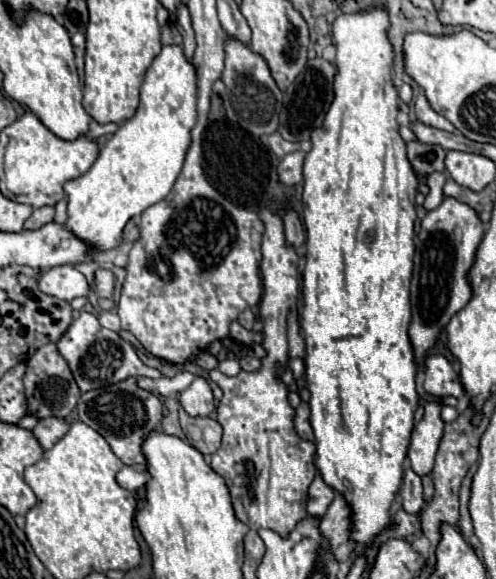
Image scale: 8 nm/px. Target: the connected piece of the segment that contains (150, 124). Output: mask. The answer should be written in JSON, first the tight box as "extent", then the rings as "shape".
{"extent":[65,45,197,253],"shape":[[[177,45],[163,47],[145,75],[141,87],[141,103],[135,115],[119,125],[117,133],[103,145],[97,161],[91,165],[91,169],[85,175],[65,183],[65,193],[69,199],[67,207],[69,219],[65,227],[69,227],[69,231],[73,231],[77,237],[91,243],[97,253],[117,249],[123,243],[121,233],[125,223],[131,217],[139,217],[145,211],[145,207],[151,207],[153,203],[165,199],[165,195],[169,195],[169,191],[173,189],[173,183],[181,173],[185,161],[185,151],[189,149],[189,139],[191,139],[189,131],[193,129],[193,123],[197,119],[195,103],[197,103],[197,77],[193,63],[185,59],[181,47]]]}

